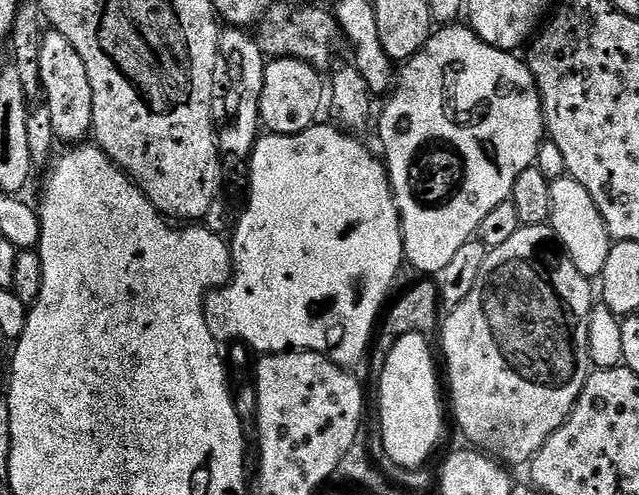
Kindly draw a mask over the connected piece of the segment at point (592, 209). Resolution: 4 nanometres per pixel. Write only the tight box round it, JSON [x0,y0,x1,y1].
[549,175,612,279]

